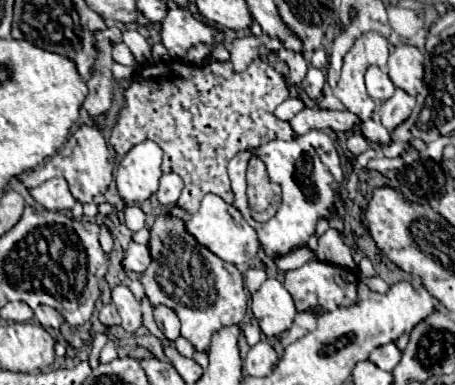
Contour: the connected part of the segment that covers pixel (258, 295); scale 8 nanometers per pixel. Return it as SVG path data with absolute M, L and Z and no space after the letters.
M266 280L260 290L252 294L252 312L268 338L286 332L296 316L292 296L278 280Z

